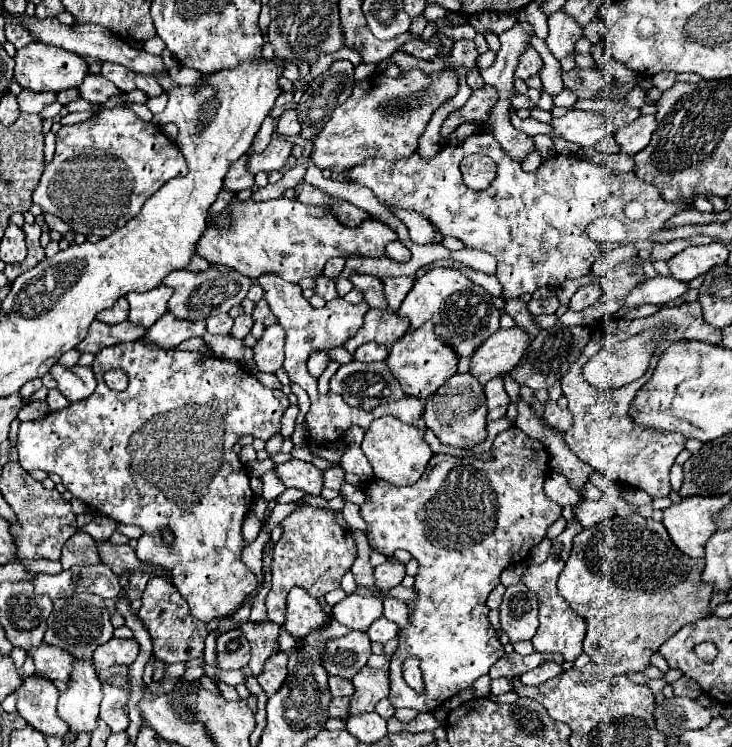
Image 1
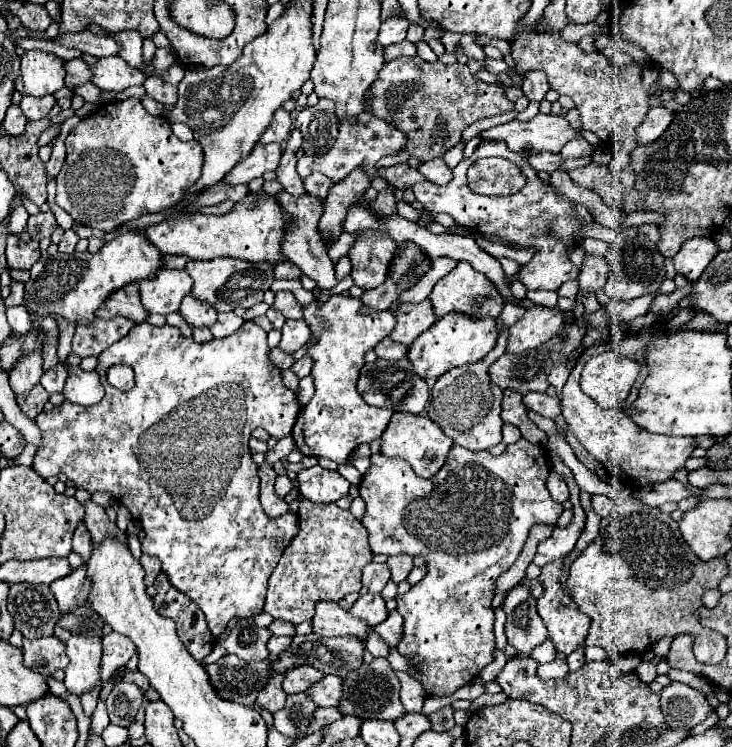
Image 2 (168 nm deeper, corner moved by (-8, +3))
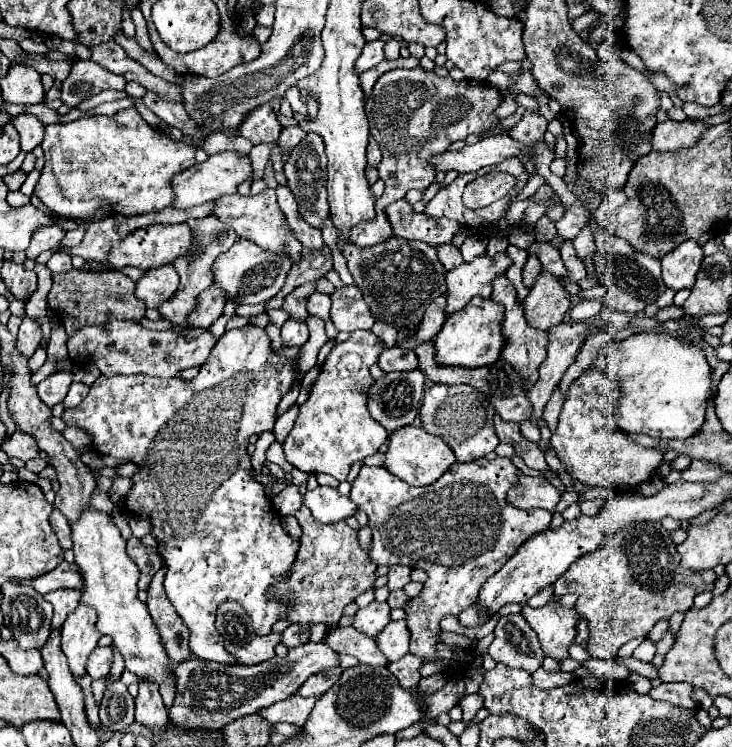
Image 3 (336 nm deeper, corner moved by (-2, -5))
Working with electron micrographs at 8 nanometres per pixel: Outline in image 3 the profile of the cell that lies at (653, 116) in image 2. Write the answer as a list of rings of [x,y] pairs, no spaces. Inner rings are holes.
[[[665,120],[657,122],[651,132],[651,146],[653,150],[677,150],[679,146],[693,146],[701,136],[707,124],[693,122],[693,120]]]

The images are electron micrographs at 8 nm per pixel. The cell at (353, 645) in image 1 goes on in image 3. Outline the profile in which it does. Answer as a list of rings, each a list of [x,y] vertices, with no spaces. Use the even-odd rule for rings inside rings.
[[[305,642],[297,648],[289,648],[285,658],[273,656],[267,662],[255,666],[229,666],[219,662],[207,662],[193,658],[193,662],[181,662],[175,668],[177,686],[183,690],[183,698],[173,702],[169,710],[169,722],[177,724],[179,730],[185,730],[187,724],[203,726],[213,730],[215,726],[225,726],[241,716],[259,712],[279,700],[285,700],[295,694],[295,690],[311,676],[329,668],[339,666],[339,656],[323,642]]]

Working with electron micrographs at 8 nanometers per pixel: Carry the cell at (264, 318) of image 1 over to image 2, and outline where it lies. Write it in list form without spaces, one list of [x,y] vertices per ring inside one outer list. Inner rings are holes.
[[[285,290],[285,292],[277,292],[275,294],[275,302],[273,302],[273,308],[279,310],[285,318],[295,318],[295,320],[303,320],[303,306],[299,306],[299,302],[295,300],[295,296]]]

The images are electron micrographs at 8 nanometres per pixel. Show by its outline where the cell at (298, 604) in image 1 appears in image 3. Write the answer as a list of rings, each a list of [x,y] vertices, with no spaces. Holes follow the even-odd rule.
[[[329,626],[323,642],[339,654],[355,656],[361,664],[387,666],[387,658],[377,648],[375,638],[357,632],[353,626]]]

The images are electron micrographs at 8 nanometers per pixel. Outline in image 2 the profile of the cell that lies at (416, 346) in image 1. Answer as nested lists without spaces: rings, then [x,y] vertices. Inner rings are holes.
[[[447,314],[439,318],[425,334],[421,334],[411,346],[407,358],[413,370],[421,378],[439,378],[447,370],[463,364],[483,360],[497,342],[497,320],[495,318],[465,318],[465,314]]]

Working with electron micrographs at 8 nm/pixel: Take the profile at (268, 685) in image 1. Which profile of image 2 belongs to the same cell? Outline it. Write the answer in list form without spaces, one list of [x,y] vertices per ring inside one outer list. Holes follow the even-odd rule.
[[[301,666],[301,668],[293,668],[285,674],[285,682],[283,682],[283,690],[287,694],[297,694],[297,692],[305,692],[313,682],[319,682],[323,678],[323,674],[319,670],[315,670],[313,666]]]

